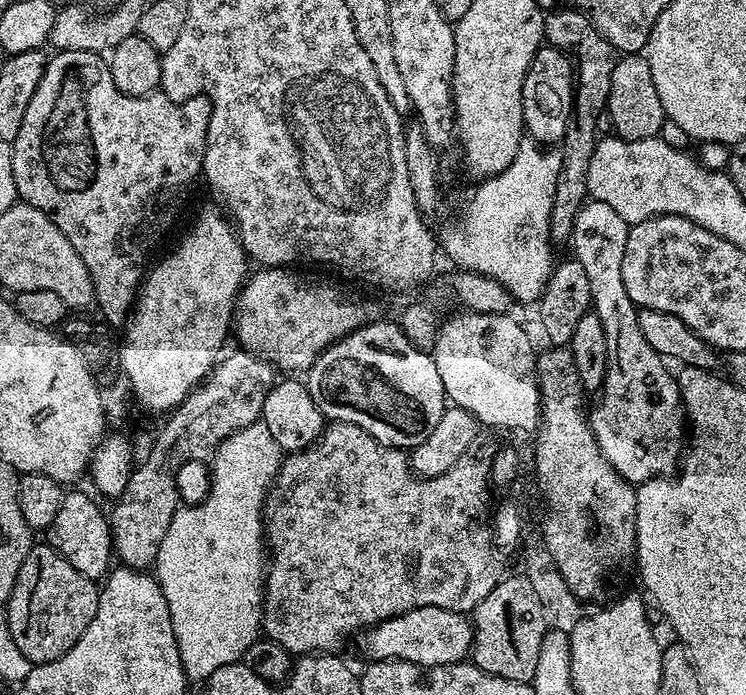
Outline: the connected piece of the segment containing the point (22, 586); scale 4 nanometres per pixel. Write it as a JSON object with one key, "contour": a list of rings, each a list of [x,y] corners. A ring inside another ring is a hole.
{"contour":[[[33,543],[30,554],[26,554],[26,562],[22,562],[22,570],[18,570],[14,590],[6,601],[10,634],[14,634],[18,650],[22,650],[34,666],[62,658],[62,654],[86,634],[86,626],[94,622],[99,597],[97,581],[86,578],[86,574],[78,574],[78,570],[74,570],[62,554],[55,552],[51,544]]]}

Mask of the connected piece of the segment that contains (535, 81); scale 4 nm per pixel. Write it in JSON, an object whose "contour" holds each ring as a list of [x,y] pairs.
{"contour":[[[542,46],[530,62],[530,70],[526,70],[526,78],[522,82],[522,118],[524,131],[533,140],[545,146],[556,146],[563,141],[566,126],[572,113],[572,94],[574,91],[574,65],[562,50],[551,46]]]}

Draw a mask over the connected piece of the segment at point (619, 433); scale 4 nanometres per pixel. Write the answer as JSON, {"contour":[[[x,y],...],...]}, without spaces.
{"contour":[[[623,279],[620,280],[622,293],[622,310],[612,308],[612,316],[608,316],[608,324],[604,327],[606,334],[606,350],[608,351],[608,369],[604,379],[604,387],[598,393],[596,405],[591,405],[588,420],[592,423],[592,433],[602,450],[602,454],[618,470],[622,478],[639,486],[646,480],[655,480],[657,476],[667,476],[677,471],[686,448],[684,428],[686,429],[686,413],[680,399],[680,381],[675,375],[668,373],[669,365],[665,357],[659,356],[642,338],[636,326],[637,309],[626,292]]]}

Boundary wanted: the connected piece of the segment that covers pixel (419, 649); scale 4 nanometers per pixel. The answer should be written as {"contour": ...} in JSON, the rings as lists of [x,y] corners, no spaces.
{"contour":[[[422,606],[383,620],[381,624],[367,629],[359,640],[360,648],[368,655],[369,661],[405,660],[420,664],[423,668],[459,664],[472,651],[472,622],[463,612]]]}

